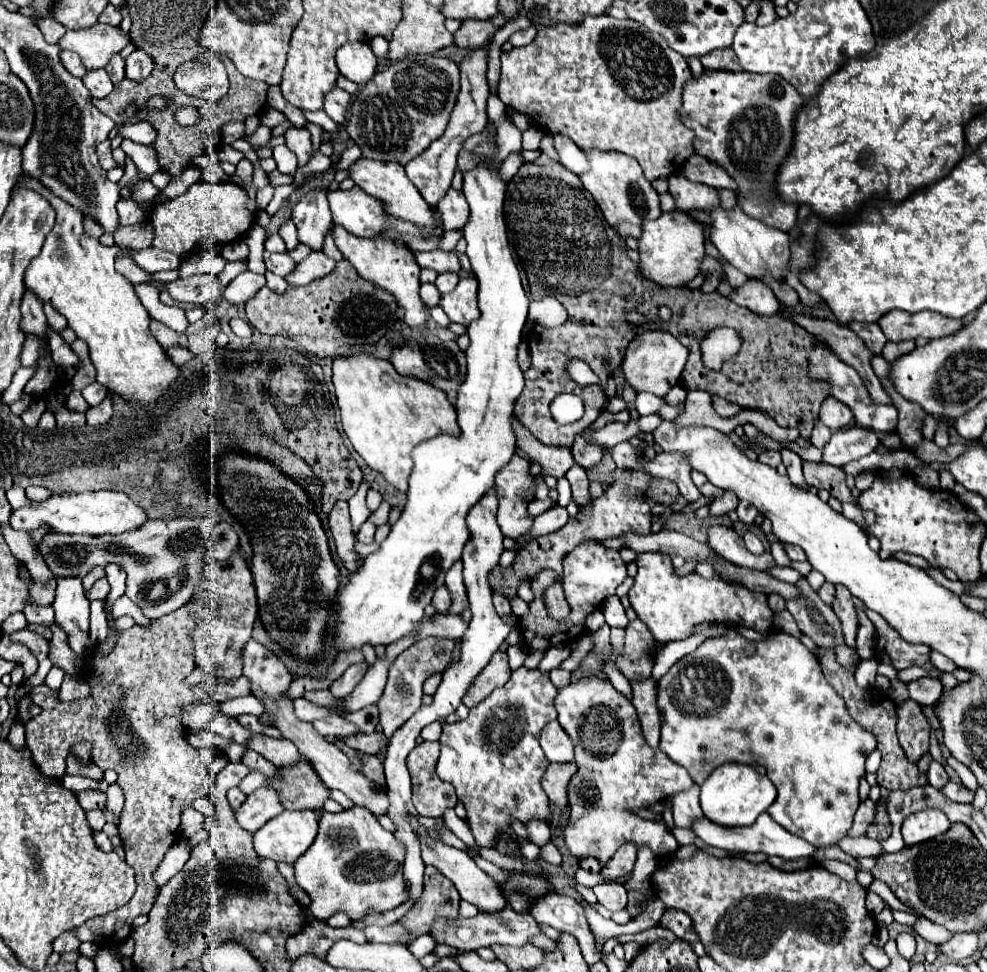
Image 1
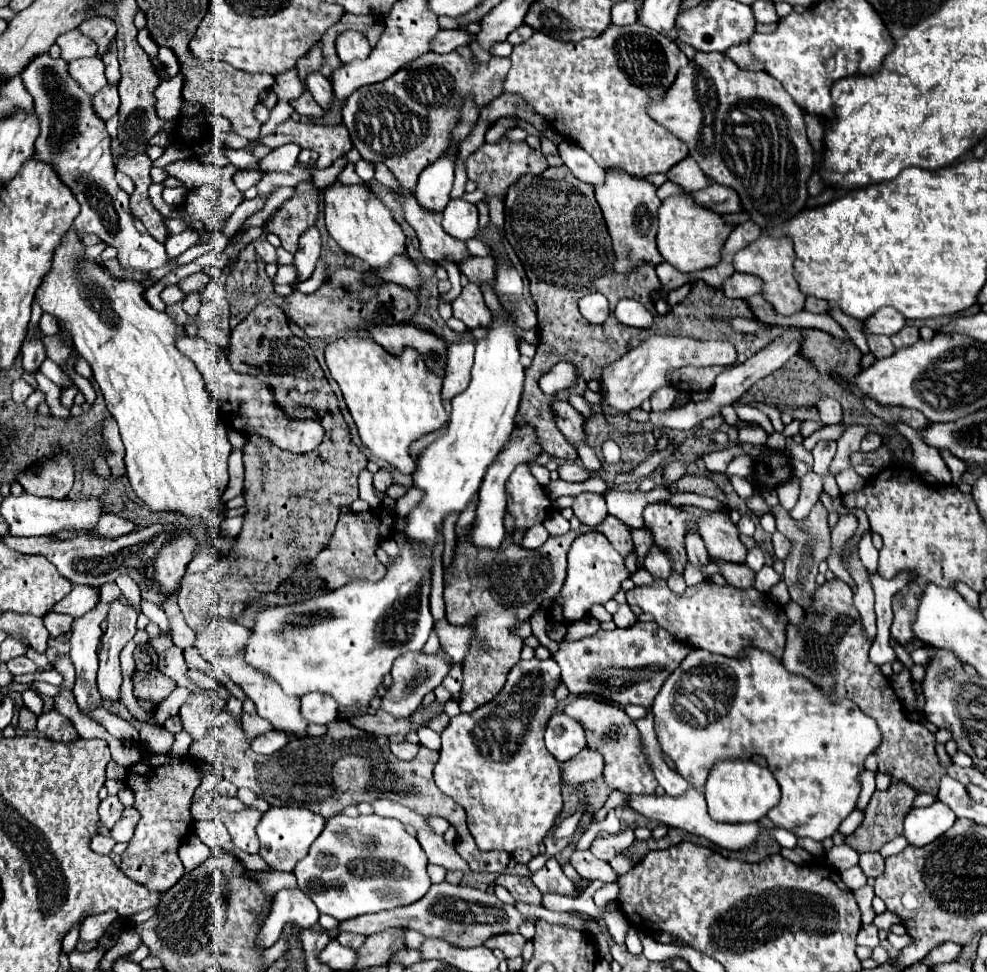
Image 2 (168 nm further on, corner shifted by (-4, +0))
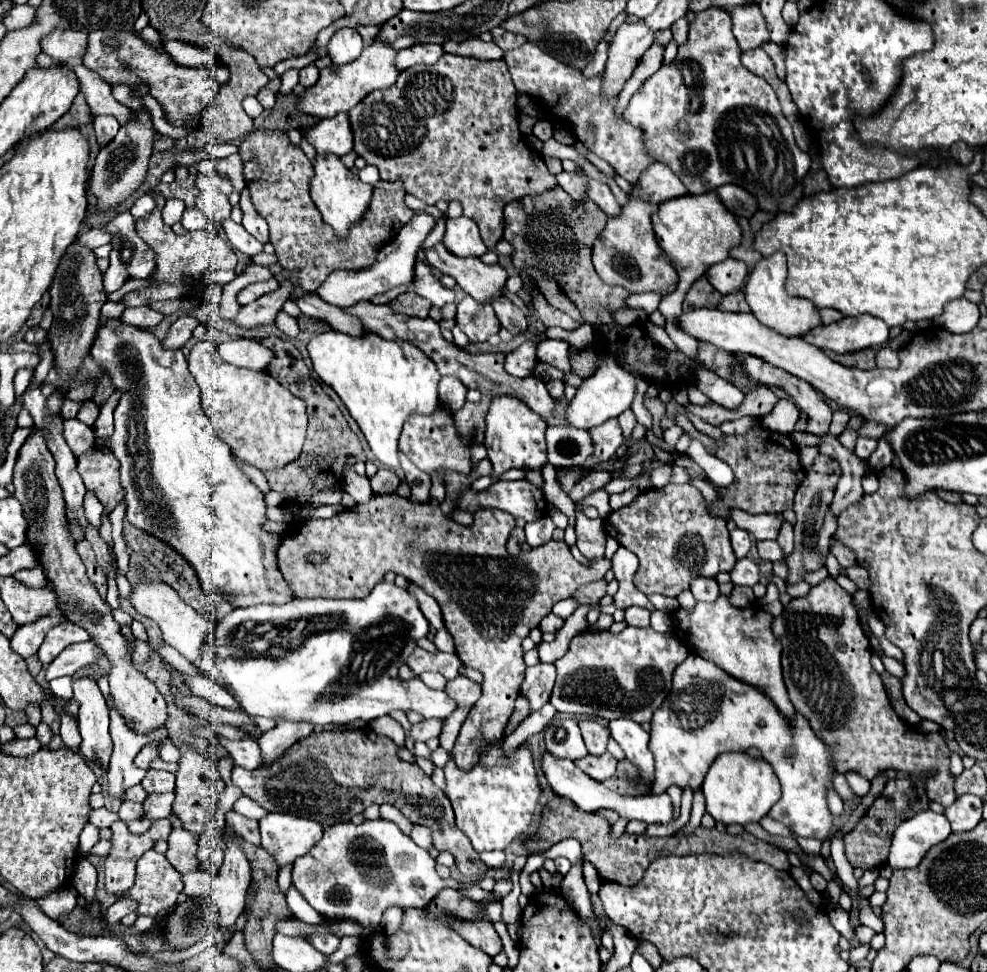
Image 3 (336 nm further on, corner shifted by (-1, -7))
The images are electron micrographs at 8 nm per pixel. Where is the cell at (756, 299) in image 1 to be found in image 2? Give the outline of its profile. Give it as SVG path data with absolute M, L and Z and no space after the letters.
M733 273L723 281L723 293L731 299L747 299L751 295L761 293L761 281L749 273Z

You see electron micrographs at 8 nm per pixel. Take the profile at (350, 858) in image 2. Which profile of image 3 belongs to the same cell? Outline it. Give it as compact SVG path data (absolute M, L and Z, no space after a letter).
M382 818L364 820L360 826L342 822L326 828L322 840L294 862L292 886L324 918L350 918L360 926L378 928L380 918L392 906L402 910L422 908L442 888L461 889L461 882L454 878L442 880L434 866L434 858L416 846L394 822Z

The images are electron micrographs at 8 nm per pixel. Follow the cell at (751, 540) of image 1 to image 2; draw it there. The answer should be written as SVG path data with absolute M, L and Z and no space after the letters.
M757 547L757 549L751 549L747 553L747 559L745 559L745 565L751 567L751 571L759 571L763 565L765 565L765 557L763 557L763 551Z

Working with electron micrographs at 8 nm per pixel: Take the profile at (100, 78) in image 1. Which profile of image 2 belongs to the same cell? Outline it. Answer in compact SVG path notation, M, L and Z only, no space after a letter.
M107 85L105 89L101 89L101 93L97 93L97 97L93 97L93 111L103 121L109 121L113 115L117 115L117 109L119 109L119 95L115 85Z

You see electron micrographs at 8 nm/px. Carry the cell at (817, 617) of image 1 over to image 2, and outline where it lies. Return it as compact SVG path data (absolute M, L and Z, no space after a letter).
M821 501L815 503L815 507L811 509L811 513L803 519L803 521L795 521L789 517L789 513L783 507L775 507L773 509L775 519L777 519L777 531L781 531L789 541L793 541L791 545L791 553L785 559L785 573L783 573L783 581L789 587L791 599L797 601L801 607L809 605L813 591L817 589L815 583L815 575L819 573L819 563L827 559L829 549L831 549L831 535L829 535L829 527L827 527L827 509L823 507Z

